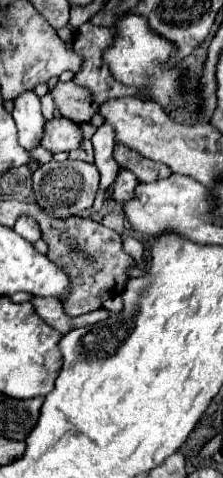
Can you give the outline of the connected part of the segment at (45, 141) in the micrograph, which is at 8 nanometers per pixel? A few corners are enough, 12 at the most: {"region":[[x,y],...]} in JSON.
{"region":[[46,121],[40,145],[52,153],[78,149],[78,125]]}

